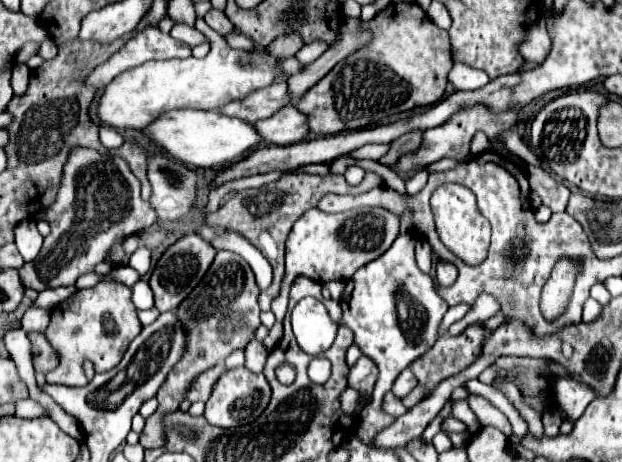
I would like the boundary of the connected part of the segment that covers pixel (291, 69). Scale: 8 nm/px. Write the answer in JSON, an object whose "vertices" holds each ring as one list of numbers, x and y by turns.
{"vertices":[[197,17,195,29,199,29,211,41,209,55,205,59,189,57,189,59,169,59,169,61,147,61,139,67,123,71,105,87,99,99,97,115,103,125,113,127,117,131,143,129,147,123,151,123,151,119,155,119,155,115,163,115,173,109,215,111,235,99,247,97,251,91,271,85,275,77,283,71,295,75,303,69,295,57,277,65,277,61,269,57,265,49,257,49,257,51,231,49,227,41,203,21,203,17]]}

